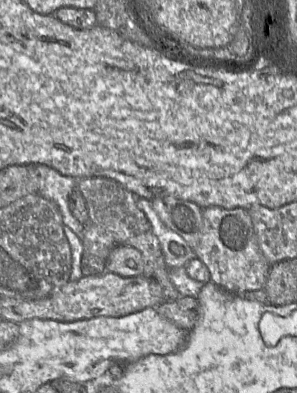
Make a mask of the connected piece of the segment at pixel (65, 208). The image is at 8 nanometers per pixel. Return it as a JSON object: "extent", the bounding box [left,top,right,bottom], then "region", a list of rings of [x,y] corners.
{"extent":[36,164,85,238],"region":[[[36,164],[36,167],[40,178],[38,194],[54,201],[62,214],[64,224],[82,238],[85,227],[74,217],[69,206],[69,197],[77,186],[78,179],[64,175],[47,165]]]}

